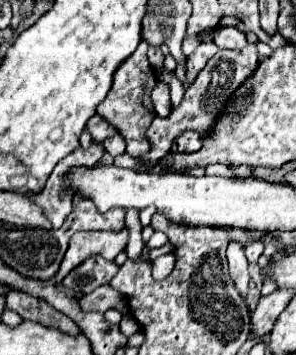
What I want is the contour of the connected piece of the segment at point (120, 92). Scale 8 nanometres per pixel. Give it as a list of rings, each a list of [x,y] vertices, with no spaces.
[[[142,43],[126,61],[122,61],[122,65],[118,67],[118,73],[114,73],[110,93],[96,109],[96,113],[102,115],[110,125],[114,125],[118,133],[124,137],[124,141],[128,141],[128,155],[132,157],[140,157],[150,151],[150,143],[144,139],[144,133],[156,117],[150,101],[150,91],[154,89],[158,79],[156,79],[156,71],[150,67],[146,59],[146,49],[148,45]]]

